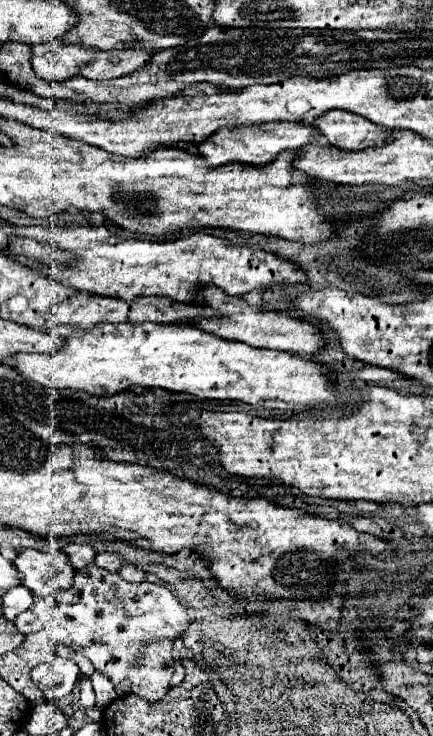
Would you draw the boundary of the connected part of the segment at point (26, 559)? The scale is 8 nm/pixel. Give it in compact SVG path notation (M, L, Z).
M20 549L14 567L20 575L20 583L36 597L46 597L58 589L70 587L74 577L68 555L62 551L44 553L36 549Z

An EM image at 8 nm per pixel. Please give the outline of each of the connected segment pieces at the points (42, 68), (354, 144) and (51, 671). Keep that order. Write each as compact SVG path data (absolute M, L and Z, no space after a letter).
M60 39L32 45L32 69L38 77L60 83L80 75L80 67L96 59L96 51L82 45L64 45Z
M340 109L328 111L324 117L316 117L312 127L318 133L326 135L334 147L350 149L350 151L380 145L390 133L388 129L370 123L360 115L354 115L350 111L340 111Z
M58 657L54 663L38 665L32 671L32 679L42 689L46 699L50 699L52 703L62 703L74 689L78 673L80 669L74 661Z

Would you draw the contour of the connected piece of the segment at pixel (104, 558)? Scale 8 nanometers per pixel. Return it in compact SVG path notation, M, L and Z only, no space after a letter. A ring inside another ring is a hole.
M98 553L96 559L94 559L94 565L96 567L102 567L102 569L108 569L112 573L116 573L120 567L122 567L122 557L118 553Z

